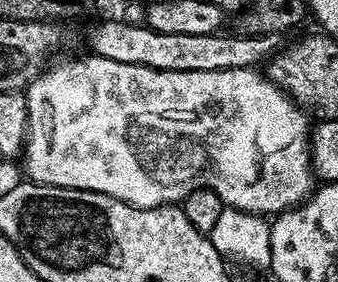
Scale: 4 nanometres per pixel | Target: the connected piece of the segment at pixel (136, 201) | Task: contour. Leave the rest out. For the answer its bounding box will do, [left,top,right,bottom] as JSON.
[24,53,312,216]

